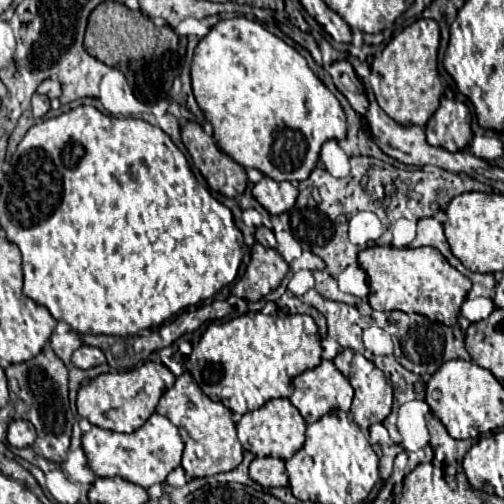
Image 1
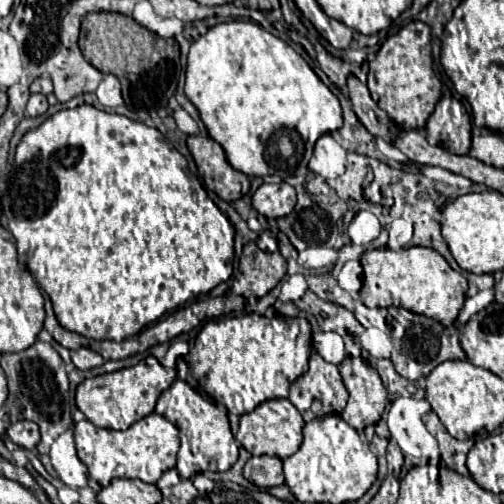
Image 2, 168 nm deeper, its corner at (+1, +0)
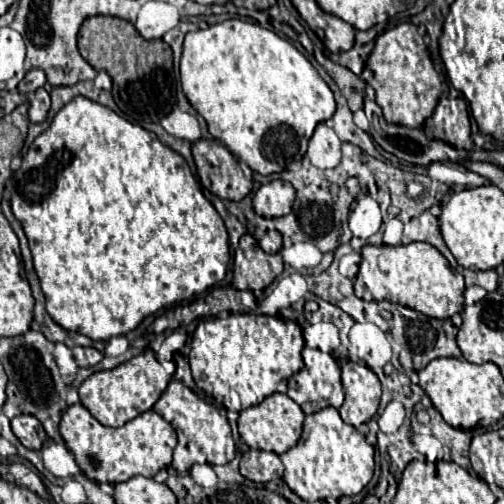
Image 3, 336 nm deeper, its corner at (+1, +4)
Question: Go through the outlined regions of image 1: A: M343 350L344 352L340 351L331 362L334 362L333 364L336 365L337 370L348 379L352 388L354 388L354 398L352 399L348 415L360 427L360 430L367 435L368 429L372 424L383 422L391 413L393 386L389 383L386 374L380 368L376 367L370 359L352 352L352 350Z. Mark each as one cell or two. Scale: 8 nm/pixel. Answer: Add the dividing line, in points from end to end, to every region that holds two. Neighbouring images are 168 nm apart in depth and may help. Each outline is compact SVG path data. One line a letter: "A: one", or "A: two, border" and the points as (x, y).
A: one

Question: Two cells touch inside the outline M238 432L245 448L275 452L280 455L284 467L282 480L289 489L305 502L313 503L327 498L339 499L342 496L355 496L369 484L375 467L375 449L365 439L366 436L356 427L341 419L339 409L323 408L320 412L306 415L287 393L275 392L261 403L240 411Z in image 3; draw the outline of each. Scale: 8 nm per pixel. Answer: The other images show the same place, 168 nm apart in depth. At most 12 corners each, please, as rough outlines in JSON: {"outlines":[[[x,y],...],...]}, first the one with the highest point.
{"outlines":[[[275,392],[240,411],[245,448],[281,455],[296,446],[305,416]],[[327,407],[280,455],[308,503],[360,494],[375,449]]]}

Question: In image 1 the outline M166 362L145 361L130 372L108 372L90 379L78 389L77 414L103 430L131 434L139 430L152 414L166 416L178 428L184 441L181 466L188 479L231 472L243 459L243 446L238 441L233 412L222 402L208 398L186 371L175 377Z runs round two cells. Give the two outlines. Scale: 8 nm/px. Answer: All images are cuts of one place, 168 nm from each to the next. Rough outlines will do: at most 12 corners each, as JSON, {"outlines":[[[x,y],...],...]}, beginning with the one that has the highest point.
{"outlines":[[[166,362],[108,372],[78,389],[77,414],[131,434],[176,377]],[[189,370],[155,413],[178,428],[188,479],[242,462],[233,412]]]}

